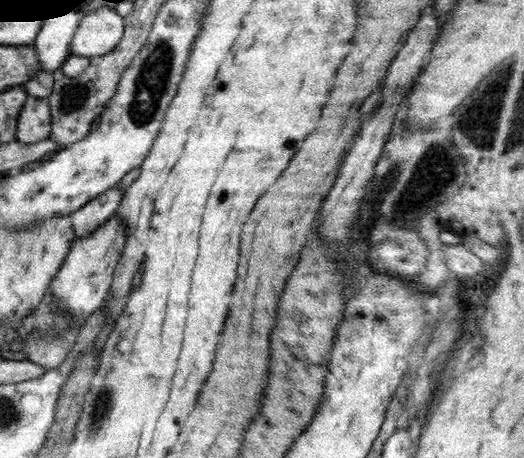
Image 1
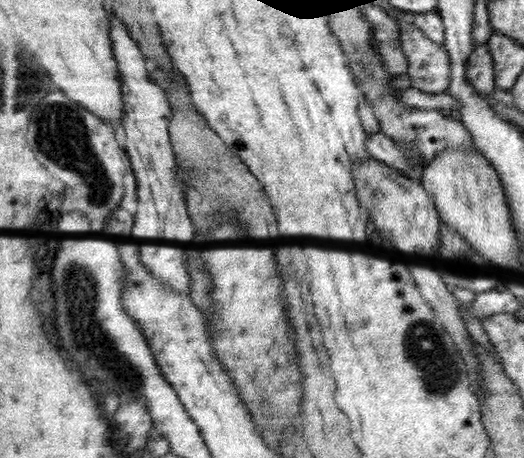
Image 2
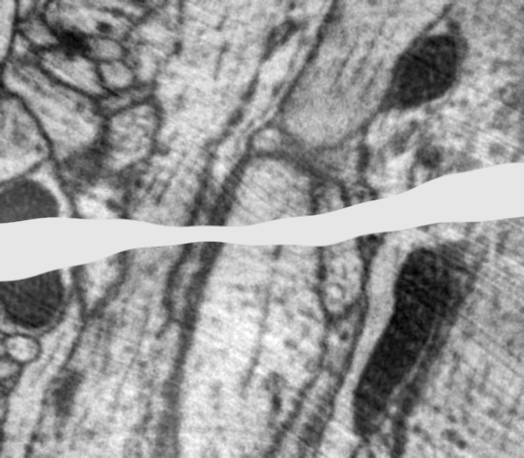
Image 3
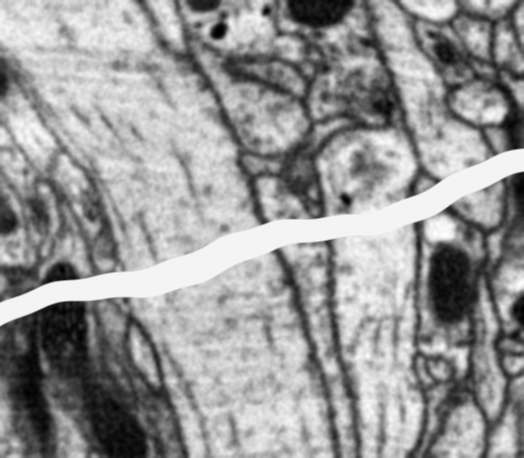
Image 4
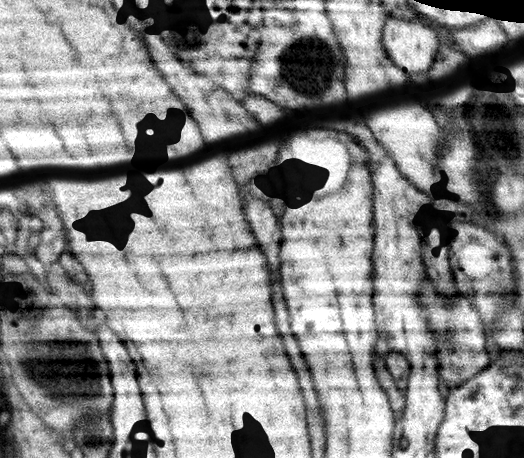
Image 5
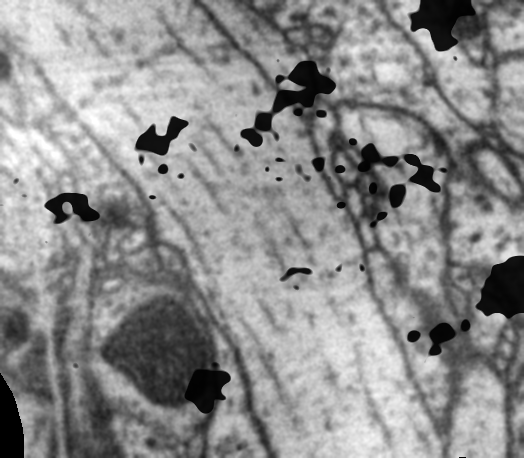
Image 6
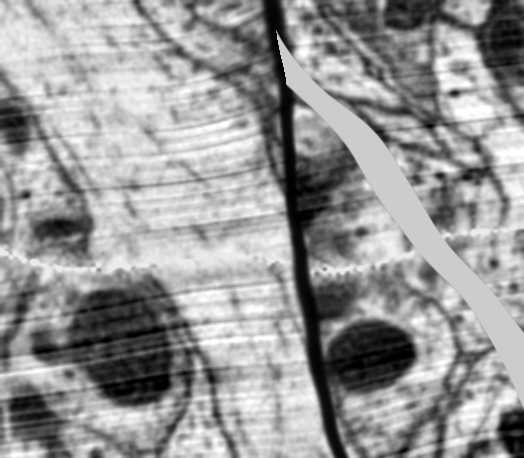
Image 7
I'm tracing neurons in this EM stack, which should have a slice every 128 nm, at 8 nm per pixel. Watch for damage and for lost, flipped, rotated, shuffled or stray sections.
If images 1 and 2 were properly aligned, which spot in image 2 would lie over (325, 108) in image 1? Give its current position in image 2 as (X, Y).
(178, 83)

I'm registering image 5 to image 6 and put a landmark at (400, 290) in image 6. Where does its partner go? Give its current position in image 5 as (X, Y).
(307, 329)

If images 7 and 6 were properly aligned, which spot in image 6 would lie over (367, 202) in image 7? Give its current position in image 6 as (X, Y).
(438, 203)

